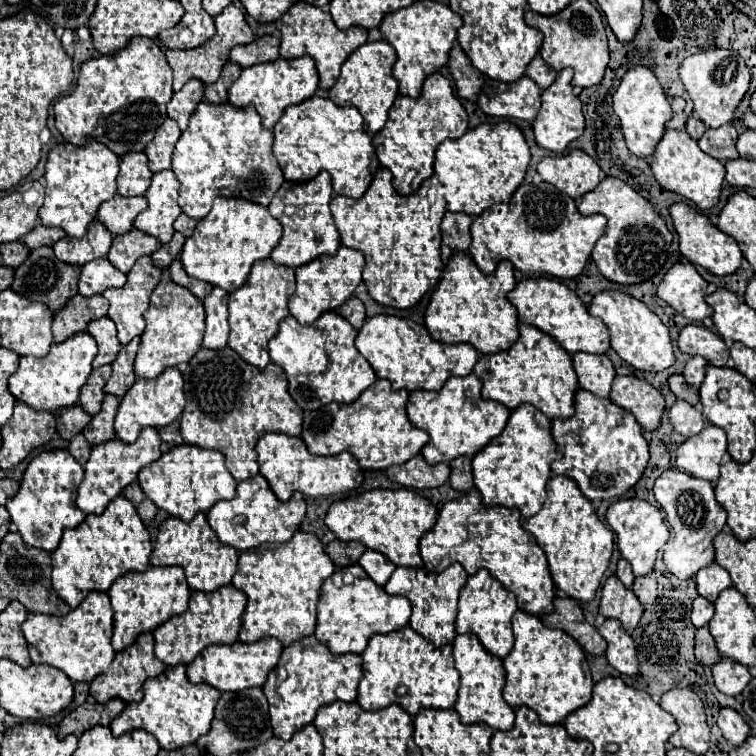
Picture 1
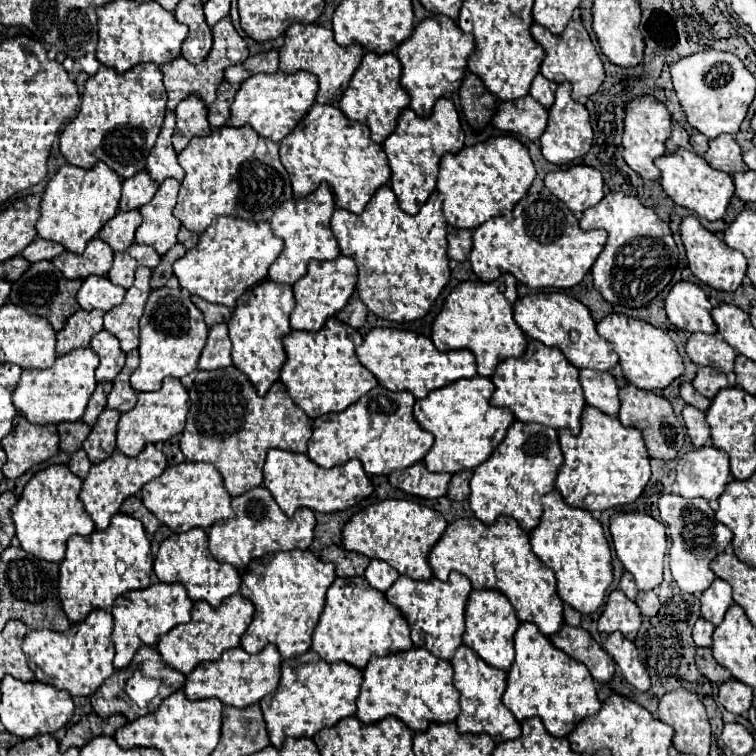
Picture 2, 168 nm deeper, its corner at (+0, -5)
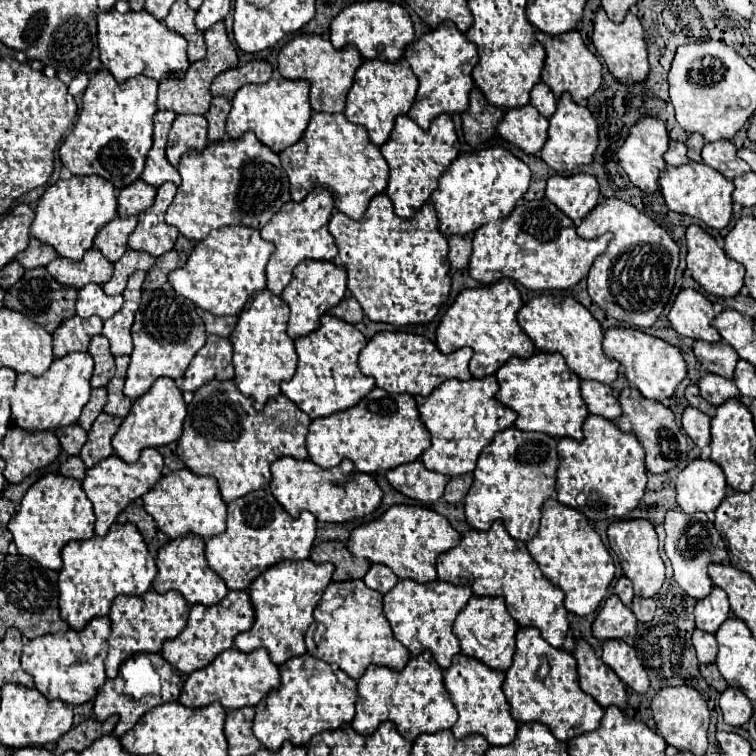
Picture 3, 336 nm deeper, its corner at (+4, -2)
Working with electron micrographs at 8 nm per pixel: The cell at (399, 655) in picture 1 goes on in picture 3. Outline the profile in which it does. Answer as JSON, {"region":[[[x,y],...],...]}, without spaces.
{"region":[[[428,651],[412,657],[402,671],[370,665],[370,669],[358,679],[358,701],[352,727],[358,729],[360,735],[370,735],[380,727],[380,723],[392,721],[404,739],[414,741],[422,733],[452,729],[456,719],[458,713],[444,689],[442,669]]]}

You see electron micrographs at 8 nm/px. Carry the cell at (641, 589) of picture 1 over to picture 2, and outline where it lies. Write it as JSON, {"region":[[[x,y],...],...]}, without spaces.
{"region":[[[648,590],[648,592],[638,592],[636,596],[636,604],[640,606],[640,612],[644,618],[652,618],[656,616],[658,608],[660,608],[660,602],[658,602],[658,594],[654,590]]]}

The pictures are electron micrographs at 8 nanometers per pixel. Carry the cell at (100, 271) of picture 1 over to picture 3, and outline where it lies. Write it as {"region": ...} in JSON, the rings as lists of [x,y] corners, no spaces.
{"region":[[[88,283],[82,289],[78,289],[76,299],[76,315],[82,319],[88,319],[92,315],[98,315],[102,321],[112,317],[122,309],[122,295],[106,295],[100,285]]]}

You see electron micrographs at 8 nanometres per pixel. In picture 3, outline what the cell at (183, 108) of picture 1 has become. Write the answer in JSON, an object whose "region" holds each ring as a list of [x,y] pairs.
{"region":[[[178,115],[172,125],[168,147],[166,147],[170,165],[178,167],[178,161],[184,153],[202,151],[204,147],[208,147],[206,117],[204,115]]]}

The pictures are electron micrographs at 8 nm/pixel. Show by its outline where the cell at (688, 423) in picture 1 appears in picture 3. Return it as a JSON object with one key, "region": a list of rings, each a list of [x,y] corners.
{"region":[[[686,407],[682,415],[682,427],[700,449],[710,443],[710,417],[700,409]]]}

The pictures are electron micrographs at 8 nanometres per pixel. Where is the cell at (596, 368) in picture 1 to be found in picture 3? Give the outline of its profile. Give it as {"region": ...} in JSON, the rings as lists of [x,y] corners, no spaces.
{"region":[[[582,381],[582,397],[592,415],[600,415],[608,421],[616,421],[622,413],[618,399],[612,395],[612,387],[598,381]]]}

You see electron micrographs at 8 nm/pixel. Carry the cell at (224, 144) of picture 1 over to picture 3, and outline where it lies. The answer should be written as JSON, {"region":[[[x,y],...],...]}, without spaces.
{"region":[[[250,131],[236,141],[224,139],[210,143],[202,153],[186,153],[180,159],[178,173],[182,185],[166,211],[166,223],[192,241],[202,241],[210,231],[226,225],[260,229],[284,203],[290,201],[288,177],[278,155],[264,147]]]}

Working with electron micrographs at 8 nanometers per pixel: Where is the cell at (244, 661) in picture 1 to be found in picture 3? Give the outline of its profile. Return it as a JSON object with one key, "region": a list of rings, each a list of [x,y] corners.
{"region":[[[232,647],[220,653],[208,667],[188,675],[178,701],[192,709],[206,707],[214,701],[218,701],[224,709],[242,709],[242,707],[256,707],[260,699],[264,699],[272,689],[278,689],[278,687],[280,687],[278,667],[270,661],[264,649],[242,653]]]}

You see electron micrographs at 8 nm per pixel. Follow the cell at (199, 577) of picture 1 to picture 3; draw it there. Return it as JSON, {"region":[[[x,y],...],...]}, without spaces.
{"region":[[[198,535],[174,539],[168,545],[164,545],[158,551],[156,565],[158,565],[158,575],[152,585],[156,589],[156,593],[166,593],[166,591],[174,589],[174,591],[182,593],[182,597],[186,599],[188,605],[196,605],[196,603],[216,605],[228,593],[228,587],[224,585],[224,581],[216,573],[212,573],[212,569],[208,567],[208,561],[204,555],[204,541]]]}

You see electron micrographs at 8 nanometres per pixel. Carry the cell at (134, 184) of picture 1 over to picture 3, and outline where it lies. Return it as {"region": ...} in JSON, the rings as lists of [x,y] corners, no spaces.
{"region":[[[142,179],[124,187],[118,195],[118,217],[136,217],[154,203],[156,189]]]}

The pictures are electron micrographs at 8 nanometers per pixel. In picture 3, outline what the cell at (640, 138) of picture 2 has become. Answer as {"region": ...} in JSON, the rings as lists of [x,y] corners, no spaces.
{"region":[[[644,119],[632,127],[628,139],[618,149],[618,161],[634,187],[638,187],[644,193],[658,191],[658,177],[666,169],[664,153],[668,151],[668,143],[670,143],[670,137],[668,137],[666,125],[660,119]]]}

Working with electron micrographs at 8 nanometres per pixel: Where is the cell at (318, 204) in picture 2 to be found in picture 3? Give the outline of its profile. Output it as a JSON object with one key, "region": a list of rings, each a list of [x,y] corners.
{"region":[[[314,189],[308,193],[308,197],[302,203],[286,203],[264,227],[262,227],[262,239],[274,243],[276,251],[270,255],[270,261],[266,265],[266,279],[268,289],[274,295],[280,295],[284,287],[292,279],[294,267],[304,259],[318,259],[318,261],[332,261],[338,253],[334,237],[328,231],[328,221],[334,213],[334,199],[326,189]]]}

